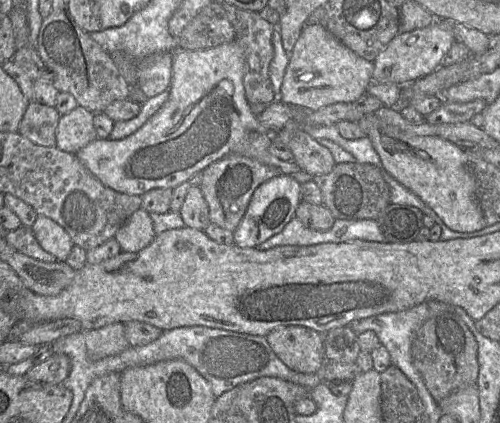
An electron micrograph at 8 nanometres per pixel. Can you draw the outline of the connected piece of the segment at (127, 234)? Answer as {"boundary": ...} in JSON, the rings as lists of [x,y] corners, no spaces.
{"boundary":[[[139,208],[119,228],[114,238],[120,244],[121,251],[138,252],[151,244],[155,236],[149,213]]]}

